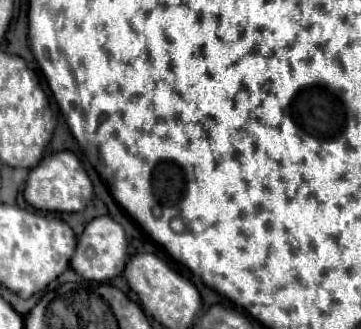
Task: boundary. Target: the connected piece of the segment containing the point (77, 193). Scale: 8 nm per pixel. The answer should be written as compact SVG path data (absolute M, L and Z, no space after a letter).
M59 151L59 153L47 155L37 167L29 171L29 179L27 179L23 195L25 195L25 201L39 211L75 213L85 209L85 199L93 195L93 185L79 157L71 151Z

